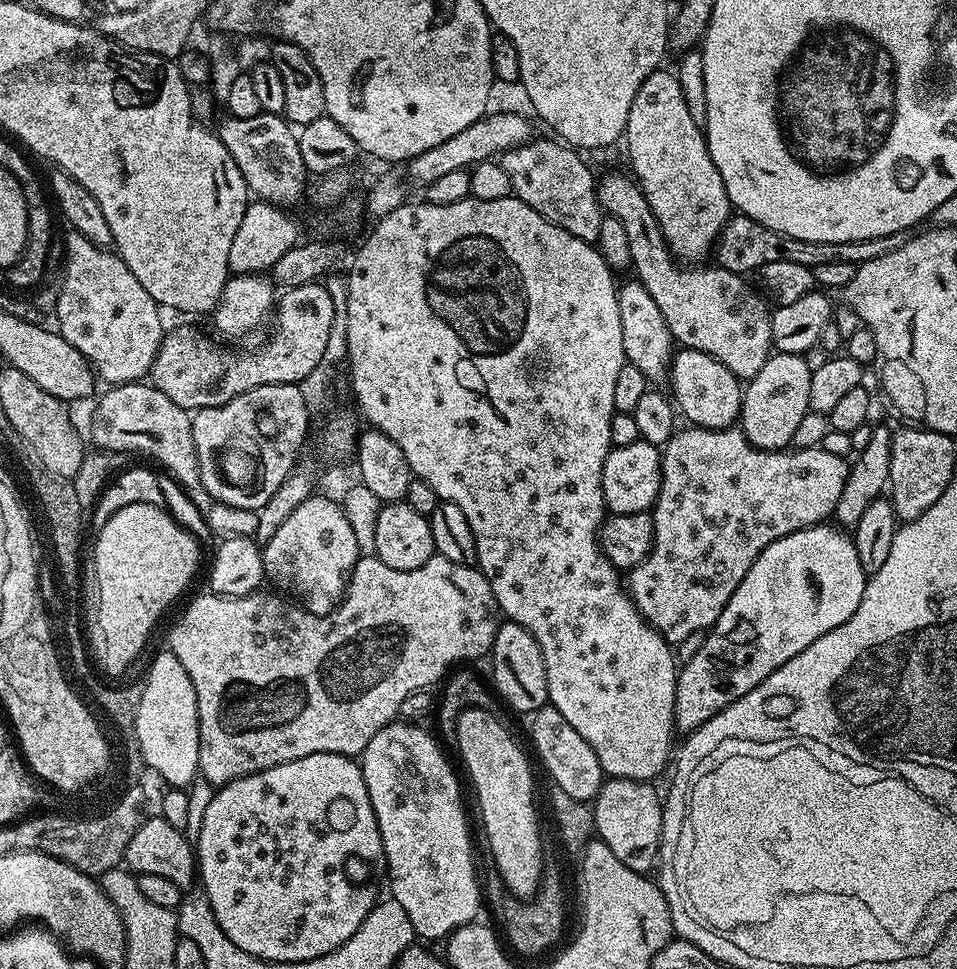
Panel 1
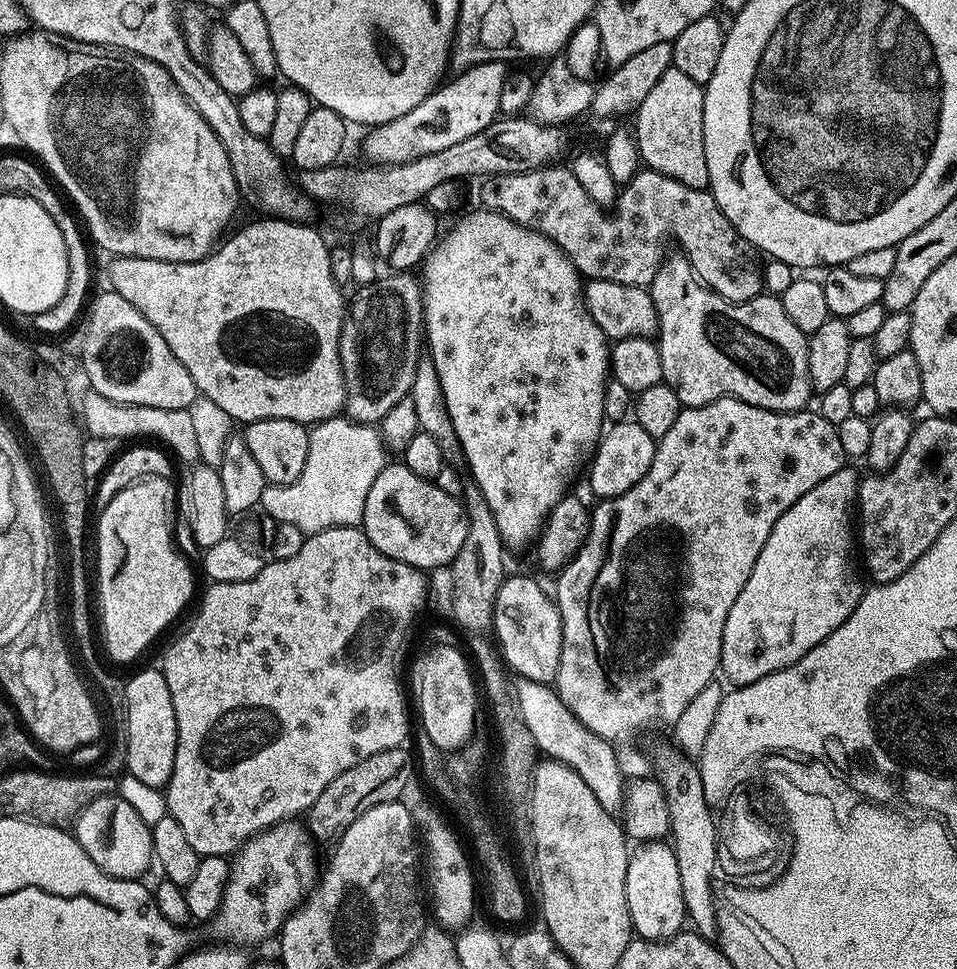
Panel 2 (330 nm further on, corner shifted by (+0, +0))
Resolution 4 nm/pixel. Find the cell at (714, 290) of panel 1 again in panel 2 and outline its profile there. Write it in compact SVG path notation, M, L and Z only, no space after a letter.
M680 258L677 264L661 263L660 267L656 269L655 278L652 279L650 291L656 307L658 347L662 358L662 374L664 375L663 383L669 384L674 390L674 394L678 394L683 407L701 408L703 404L709 404L723 396L737 396L742 402L750 402L754 406L765 408L771 412L798 412L809 407L808 399L811 396L813 399L814 389L808 365L808 336L802 330L798 330L798 326L794 326L790 314L786 314L786 310L782 306L779 295L761 294L741 304L732 304L729 300L722 299L711 288L704 287L696 273L692 271L692 267L688 265L687 259L684 258Z

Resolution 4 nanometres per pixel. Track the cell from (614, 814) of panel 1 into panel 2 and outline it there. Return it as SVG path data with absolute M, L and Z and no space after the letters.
M644 842L628 857L626 902L632 919L632 931L639 939L661 942L670 940L686 924L682 878L678 878L676 853L668 842Z

